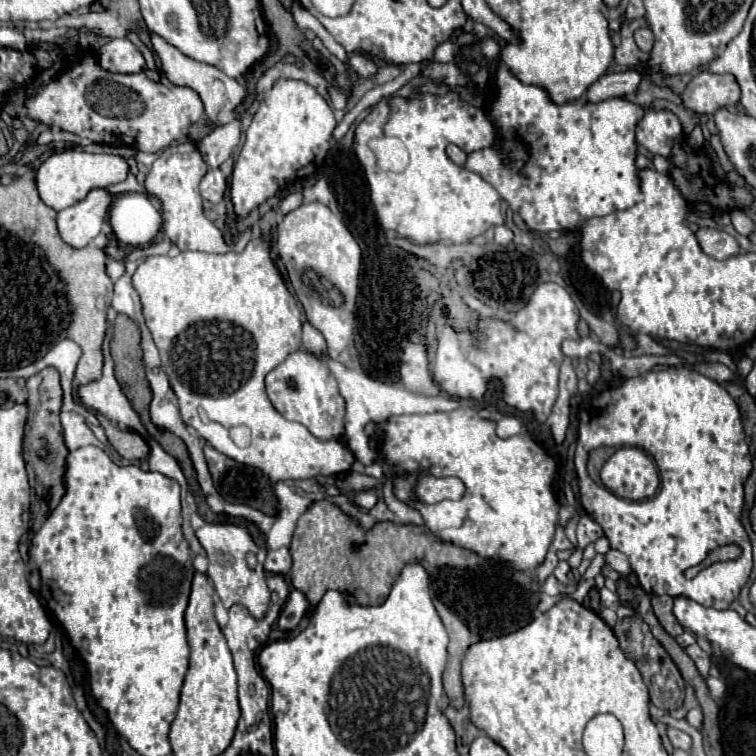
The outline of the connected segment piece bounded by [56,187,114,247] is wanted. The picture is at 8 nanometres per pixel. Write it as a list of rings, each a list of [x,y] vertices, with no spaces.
[[[94,189],[80,203],[58,211],[58,233],[72,247],[86,247],[102,229],[112,203],[108,189]]]

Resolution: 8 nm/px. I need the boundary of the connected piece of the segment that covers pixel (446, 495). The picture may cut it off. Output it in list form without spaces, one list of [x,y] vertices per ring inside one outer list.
[[[420,477],[416,485],[416,497],[426,503],[438,503],[444,499],[460,499],[465,493],[464,483],[457,477]]]

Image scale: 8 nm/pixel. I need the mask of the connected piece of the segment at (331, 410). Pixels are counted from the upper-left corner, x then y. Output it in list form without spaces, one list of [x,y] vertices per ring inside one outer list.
[[[296,351],[286,357],[276,369],[266,375],[266,393],[276,407],[290,421],[306,425],[320,439],[342,439],[344,437],[344,399],[338,393],[336,379],[330,375],[326,363],[306,351]]]

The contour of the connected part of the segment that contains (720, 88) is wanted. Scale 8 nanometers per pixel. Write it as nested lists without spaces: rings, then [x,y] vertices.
[[[708,71],[696,75],[682,93],[684,107],[698,115],[708,115],[720,107],[734,105],[738,97],[740,89],[732,75],[712,75]]]

